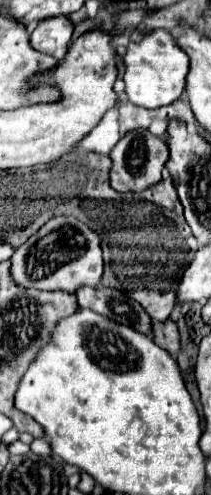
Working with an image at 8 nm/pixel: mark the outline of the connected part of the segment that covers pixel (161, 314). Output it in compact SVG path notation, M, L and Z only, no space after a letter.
M145 289L145 291L133 291L131 295L133 299L137 299L143 309L151 315L151 319L155 321L167 321L173 307L175 307L175 293L173 291L153 291L153 289Z

